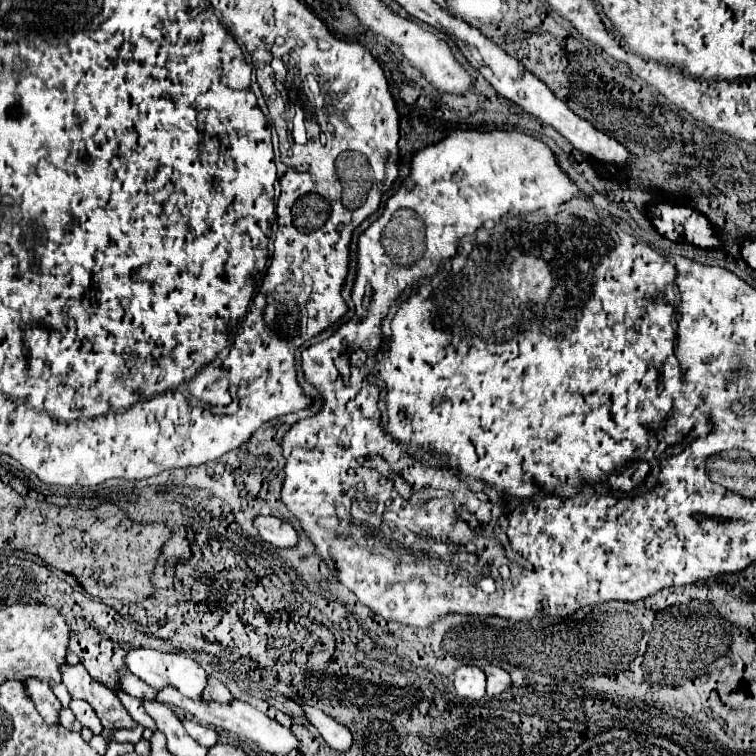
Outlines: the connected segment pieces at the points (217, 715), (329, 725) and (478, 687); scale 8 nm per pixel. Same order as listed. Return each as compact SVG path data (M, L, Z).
M161 689L159 695L157 695L157 701L161 703L169 703L169 705L177 705L181 709L185 709L187 713L191 713L197 721L201 723L207 723L207 725L213 725L215 729L223 729L223 731L229 731L249 743L255 743L259 747L259 751L263 753L269 753L269 755L291 755L291 753L299 753L299 747L301 747L301 741L287 729L283 727L281 723L269 719L265 713L253 709L249 703L243 703L243 701L237 701L233 699L231 705L223 705L223 703L207 703L207 701L189 701L187 697L181 697L181 693L175 693L175 689Z
M303 705L303 711L305 711L305 717L309 719L309 723L317 727L317 731L321 733L321 737L327 741L327 745L331 749L335 749L339 753L345 753L345 751L351 749L353 735L345 725L333 721L325 713L321 713L321 709L317 709L317 707Z
M463 665L455 671L455 691L463 699L479 701L485 697L485 673L479 667Z

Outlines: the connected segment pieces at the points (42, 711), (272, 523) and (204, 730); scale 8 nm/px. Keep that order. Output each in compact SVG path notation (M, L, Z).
M25 681L27 693L33 699L39 715L45 719L47 725L59 725L59 711L61 705L57 701L57 697L53 695L51 687L41 683L41 681Z
M257 515L253 519L253 527L259 531L259 535L267 543L271 543L275 547L293 547L293 545L297 545L295 529L287 521L279 519L279 517Z
M185 719L183 725L185 725L185 731L187 731L199 745L203 745L203 747L213 747L213 745L217 743L217 733L215 733L215 729L207 727L207 725L201 725L201 723L197 723L197 721L191 721L191 719Z

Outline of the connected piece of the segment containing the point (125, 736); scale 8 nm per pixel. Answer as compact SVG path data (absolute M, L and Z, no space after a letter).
M135 725L131 729L121 729L112 733L110 736L111 742L131 742L136 744L141 738L144 731L142 725Z

